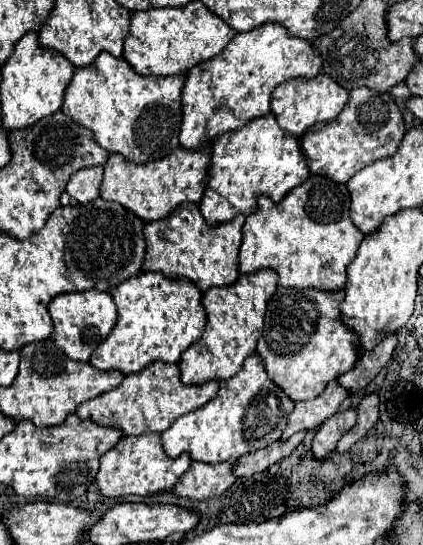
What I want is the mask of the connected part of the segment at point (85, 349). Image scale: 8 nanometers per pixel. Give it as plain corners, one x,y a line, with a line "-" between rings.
94,288
84,290
84,292
58,294
56,298
52,298
48,312
54,322
54,332
52,332
50,340
60,350
64,350
72,360
84,360
84,362
88,362
88,358
92,356
96,346
100,346
100,342
104,342
104,338
108,338
108,334
112,332
116,318
118,318
112,296
108,292
98,292

